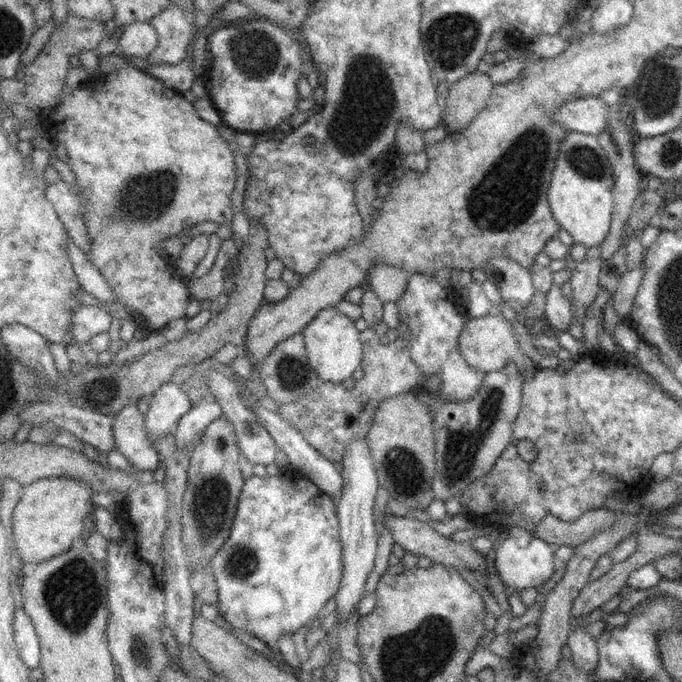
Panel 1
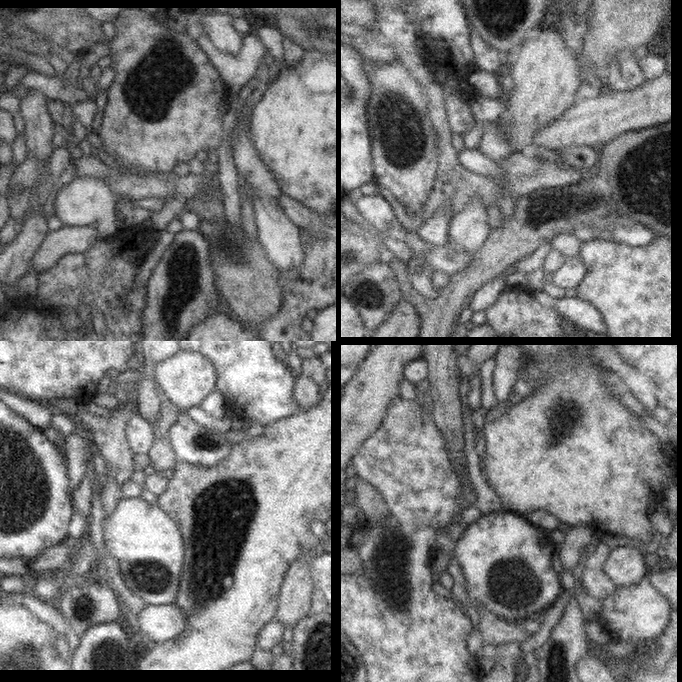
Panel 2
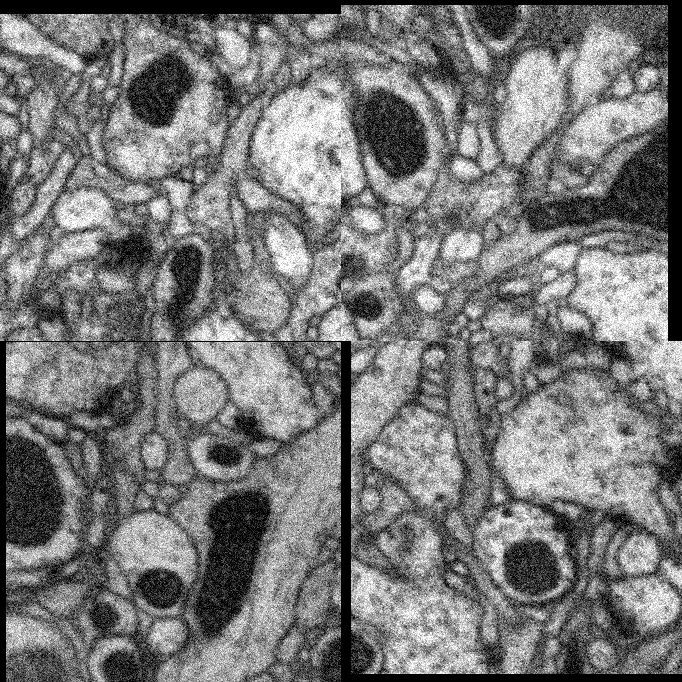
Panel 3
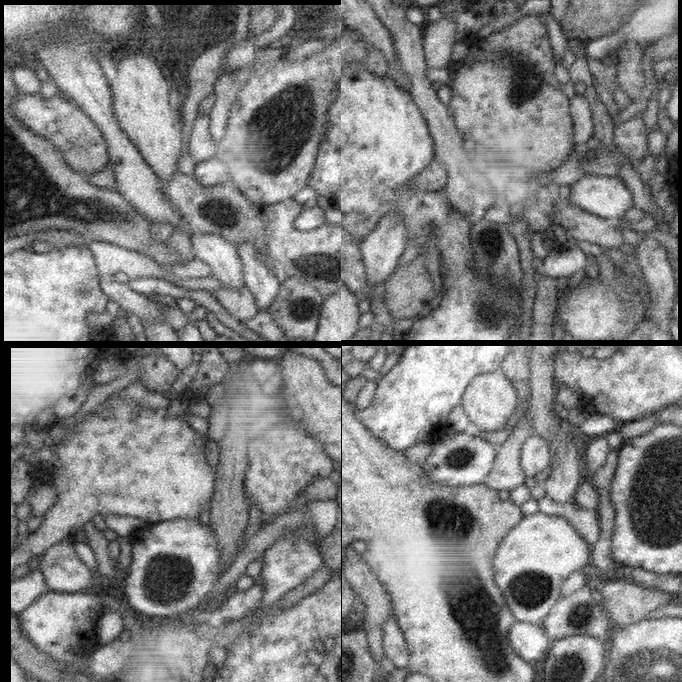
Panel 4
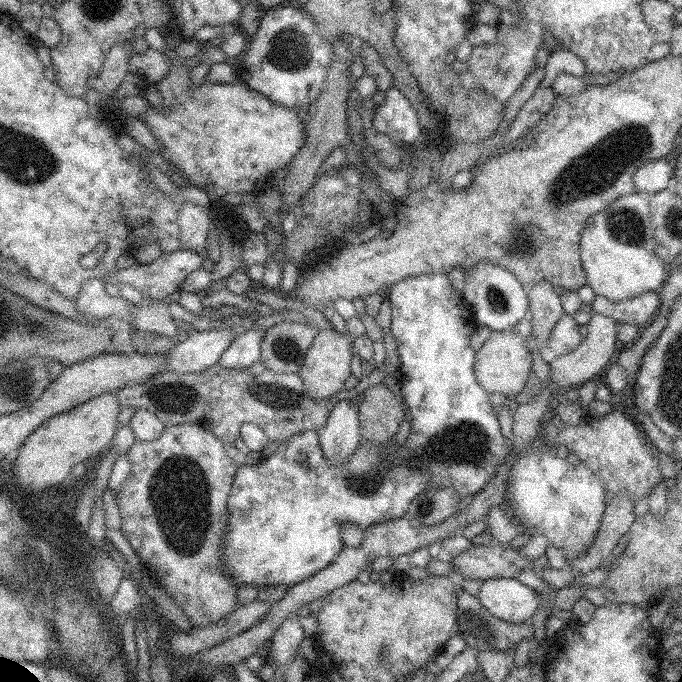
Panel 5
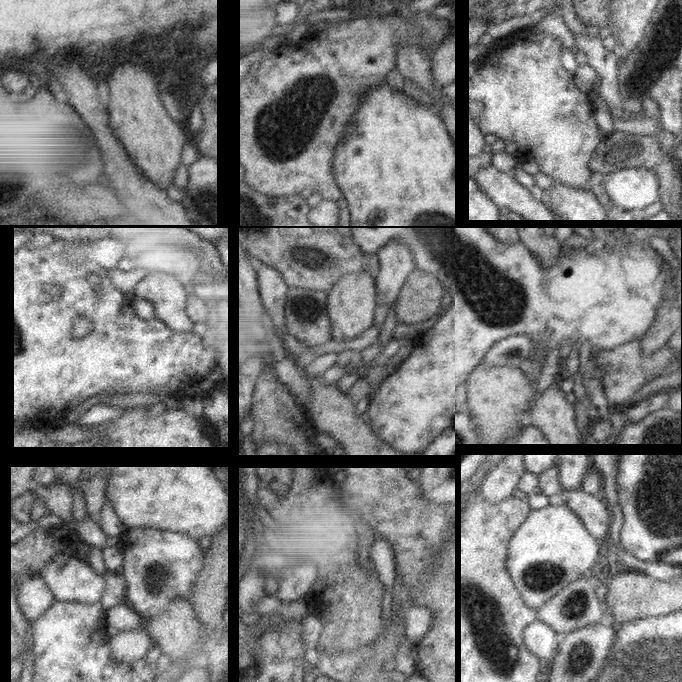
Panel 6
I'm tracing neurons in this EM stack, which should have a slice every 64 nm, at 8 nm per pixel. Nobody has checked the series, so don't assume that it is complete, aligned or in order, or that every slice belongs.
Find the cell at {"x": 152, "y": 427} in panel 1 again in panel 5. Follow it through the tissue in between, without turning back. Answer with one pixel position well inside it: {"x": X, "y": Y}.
{"x": 198, "y": 351}

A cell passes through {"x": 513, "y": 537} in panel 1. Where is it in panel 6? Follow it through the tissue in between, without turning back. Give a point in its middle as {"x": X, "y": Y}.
{"x": 638, "y": 188}

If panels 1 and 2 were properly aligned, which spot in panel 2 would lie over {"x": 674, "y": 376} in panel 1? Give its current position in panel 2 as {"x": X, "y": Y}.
{"x": 4, "y": 405}

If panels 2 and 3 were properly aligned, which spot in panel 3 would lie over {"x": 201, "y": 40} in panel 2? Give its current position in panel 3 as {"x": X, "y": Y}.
{"x": 207, "y": 45}

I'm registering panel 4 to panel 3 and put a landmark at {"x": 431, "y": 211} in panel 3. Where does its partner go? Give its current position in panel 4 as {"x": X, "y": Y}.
{"x": 240, "y": 211}

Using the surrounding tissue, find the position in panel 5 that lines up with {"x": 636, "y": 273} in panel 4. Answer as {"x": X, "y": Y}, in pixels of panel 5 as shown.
{"x": 570, "y": 546}

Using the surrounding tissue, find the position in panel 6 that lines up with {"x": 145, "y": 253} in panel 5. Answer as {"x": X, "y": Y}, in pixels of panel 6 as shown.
{"x": 140, "y": 314}

